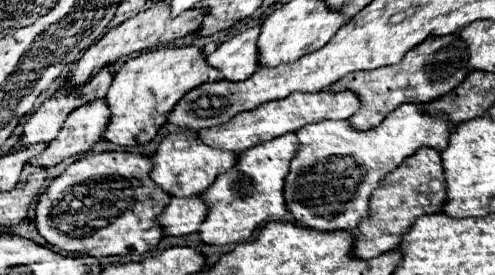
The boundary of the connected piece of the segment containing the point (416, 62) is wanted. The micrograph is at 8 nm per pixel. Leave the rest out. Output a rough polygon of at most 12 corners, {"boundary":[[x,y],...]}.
{"boundary":[[457,33],[427,37],[401,63],[349,73],[349,121],[371,129],[407,101],[447,95],[469,73]]}

